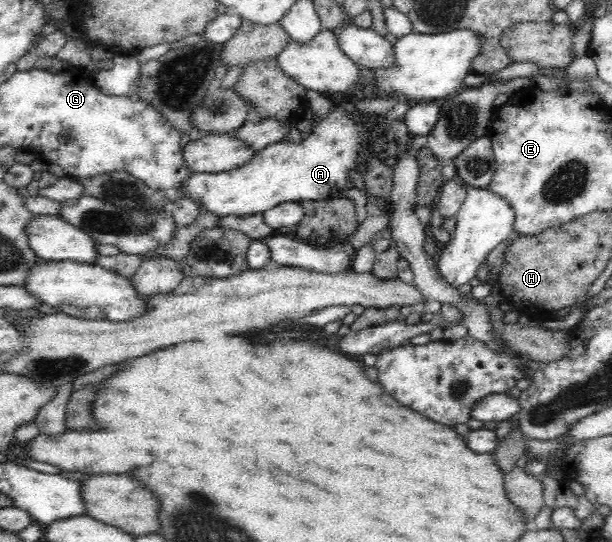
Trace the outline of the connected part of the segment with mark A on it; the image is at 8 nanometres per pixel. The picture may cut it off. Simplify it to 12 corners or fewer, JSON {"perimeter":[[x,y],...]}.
{"perimeter":[[329,114],[312,138],[232,170],[192,173],[182,197],[218,218],[325,203],[370,128]]}

